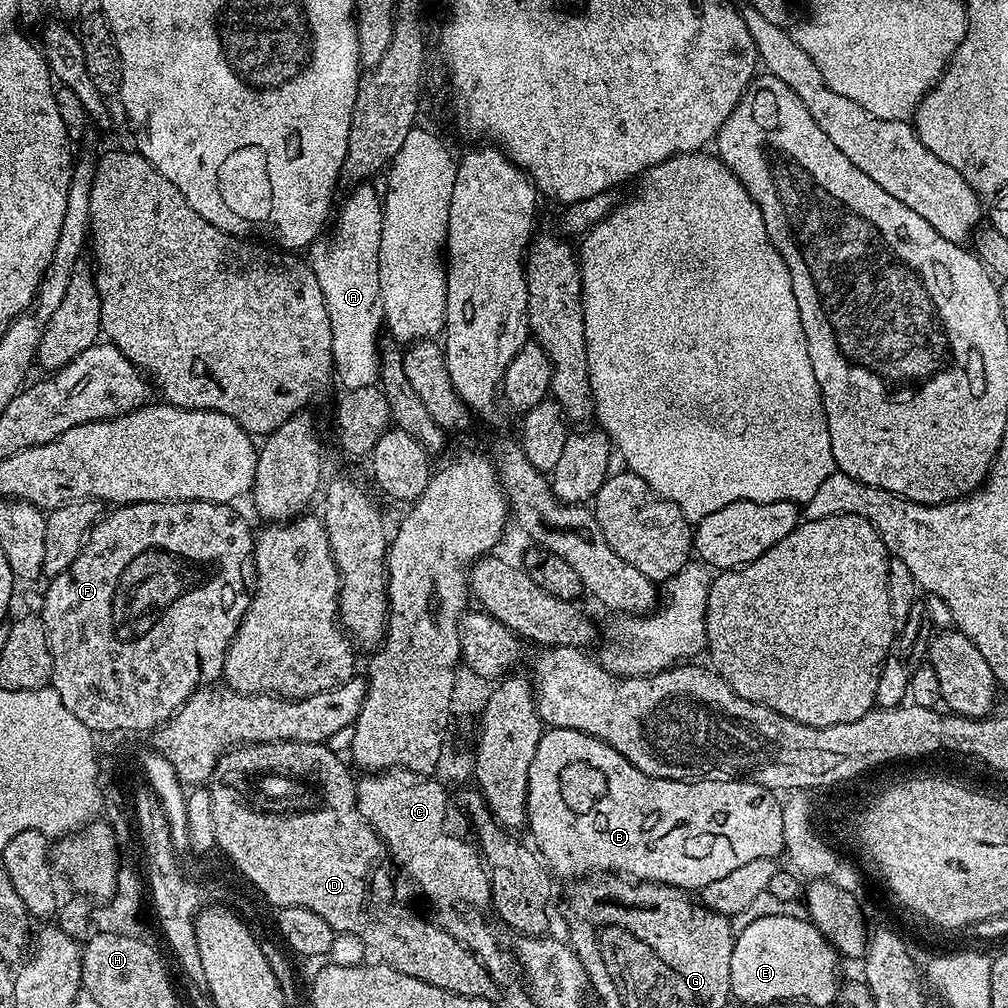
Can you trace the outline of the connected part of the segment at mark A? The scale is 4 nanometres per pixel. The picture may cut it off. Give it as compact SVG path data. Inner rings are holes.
M362 182L356 187L353 187L348 198L345 200L336 222L336 228L332 234L332 238L328 246L322 249L312 261L312 269L315 277L318 278L319 285L322 289L323 298L326 299L327 313L330 314L330 326L331 326L331 354L333 363L333 373L338 384L342 384L342 388L346 390L361 389L362 386L368 386L376 384L379 379L379 349L378 339L382 332L384 324L384 307L381 302L381 280L378 278L378 247L381 245L382 236L382 218L384 217L383 201L381 200L379 191L377 192L372 188L372 184L368 182Z

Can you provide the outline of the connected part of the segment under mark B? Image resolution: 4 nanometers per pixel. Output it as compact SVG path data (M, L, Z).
M548 728L543 733L538 742L538 750L534 750L534 762L530 762L530 778L528 779L528 822L527 827L532 828L531 843L538 849L539 855L550 865L551 871L557 877L560 876L576 876L572 878L588 878L597 872L600 874L607 873L609 870L620 870L616 868L628 868L627 875L635 878L640 882L651 882L654 884L669 884L675 888L682 888L685 890L703 890L706 886L710 886L710 882L716 881L718 878L723 878L725 874L730 874L734 870L738 870L738 866L746 866L746 862L754 862L754 858L766 858L771 860L779 857L785 851L783 842L783 824L782 824L782 810L780 809L780 801L775 791L763 788L757 784L752 783L751 780L667 780L666 778L654 778L639 772L629 760L622 754L618 754L618 750L614 750L609 744L604 741L596 739L594 736L588 736L584 732L578 730L570 730L569 728Z

